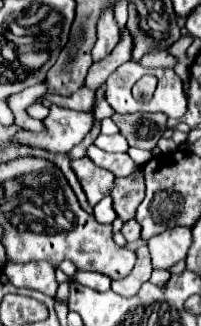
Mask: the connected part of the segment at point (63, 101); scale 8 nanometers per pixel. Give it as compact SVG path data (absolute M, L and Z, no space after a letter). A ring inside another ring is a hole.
M82 86L72 96L56 96L56 94L52 96L52 94L46 94L44 98L48 98L52 104L58 104L58 106L64 106L64 108L72 108L72 110L90 110L92 104L94 104L94 92L88 86Z

